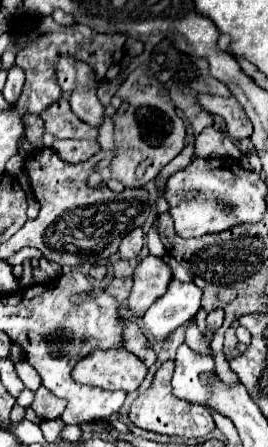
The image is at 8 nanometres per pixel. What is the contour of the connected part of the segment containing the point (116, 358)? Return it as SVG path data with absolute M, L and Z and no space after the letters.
M96 348L76 362L72 378L78 384L96 384L102 390L134 392L142 384L146 372L146 364L126 348Z

